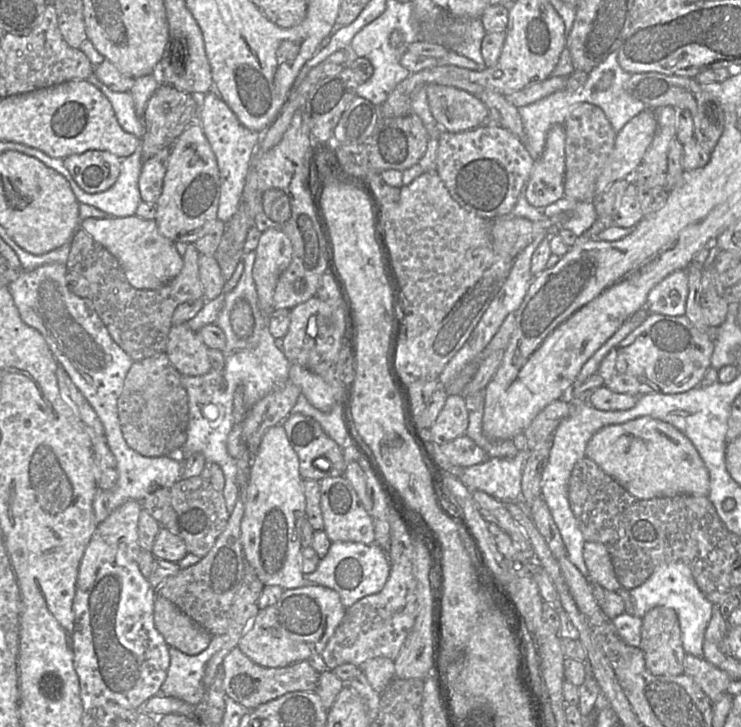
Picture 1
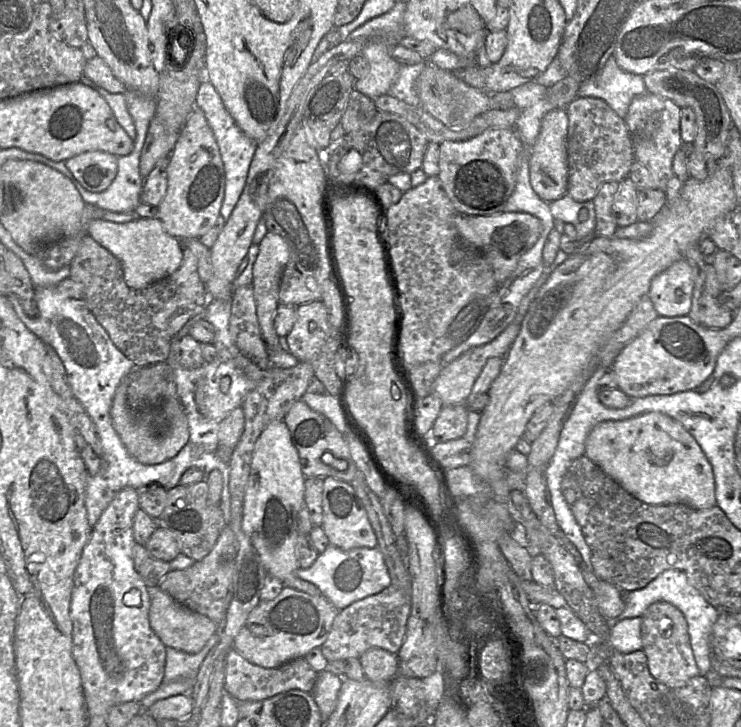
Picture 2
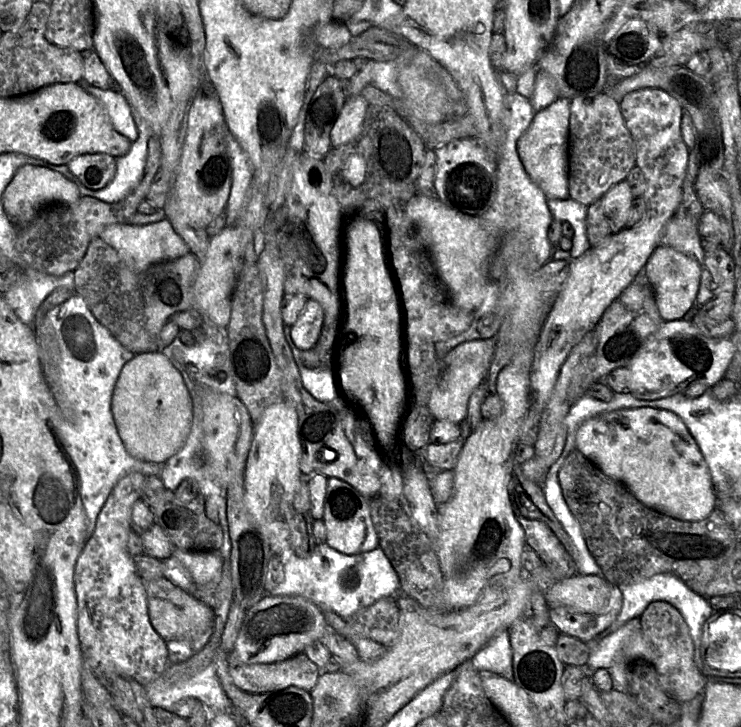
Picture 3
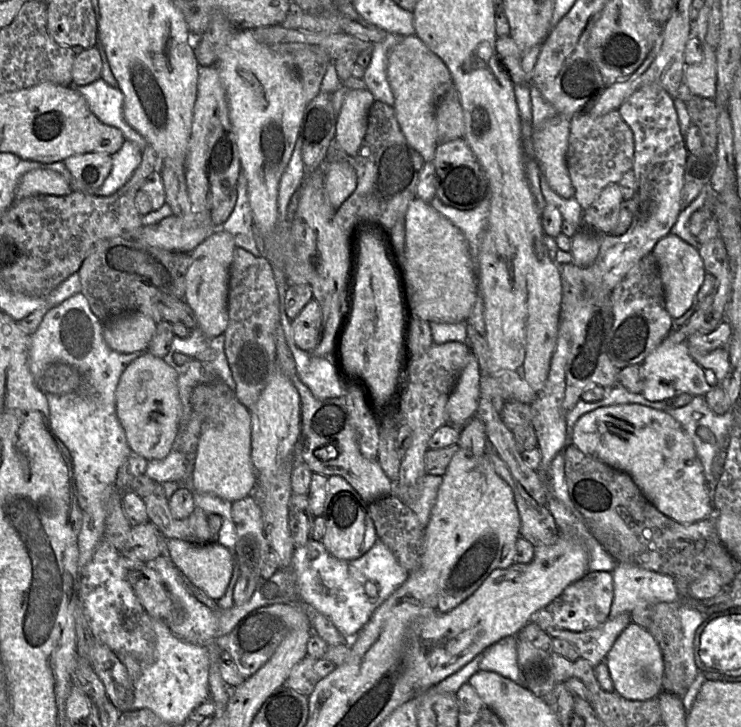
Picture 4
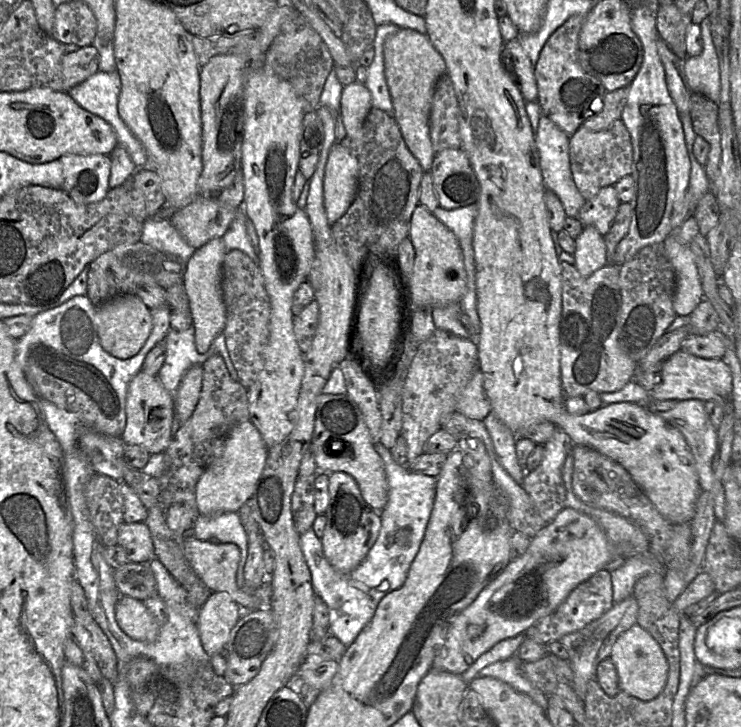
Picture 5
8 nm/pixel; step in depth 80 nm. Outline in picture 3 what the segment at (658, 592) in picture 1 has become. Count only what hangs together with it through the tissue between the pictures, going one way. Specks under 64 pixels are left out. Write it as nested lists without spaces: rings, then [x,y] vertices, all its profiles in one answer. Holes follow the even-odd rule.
[[[661,573],[650,578],[631,583],[620,585],[623,602],[622,607],[612,622],[611,626],[599,635],[599,638],[606,637],[614,632],[628,620],[641,617],[646,607],[654,601],[666,601],[676,607],[683,616],[688,628],[694,646],[694,661],[698,669],[702,672],[702,664],[700,657],[700,640],[702,629],[706,621],[714,614],[713,607],[708,600],[698,593],[694,592],[687,584],[673,574]]]

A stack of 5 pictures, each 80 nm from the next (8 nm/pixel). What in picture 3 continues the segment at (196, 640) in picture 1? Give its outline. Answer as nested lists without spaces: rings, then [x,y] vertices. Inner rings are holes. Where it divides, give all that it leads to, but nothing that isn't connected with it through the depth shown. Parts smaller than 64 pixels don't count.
[[[167,578],[144,581],[144,587],[151,625],[164,641],[193,640],[209,629],[214,631],[215,615],[212,608],[183,591]]]

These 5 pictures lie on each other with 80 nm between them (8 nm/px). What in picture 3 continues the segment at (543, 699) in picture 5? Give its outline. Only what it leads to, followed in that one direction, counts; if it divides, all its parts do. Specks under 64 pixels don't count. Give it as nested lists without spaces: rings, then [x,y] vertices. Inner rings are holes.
[[[508,630],[498,632],[471,659],[478,671],[489,671],[513,681],[513,652]]]

